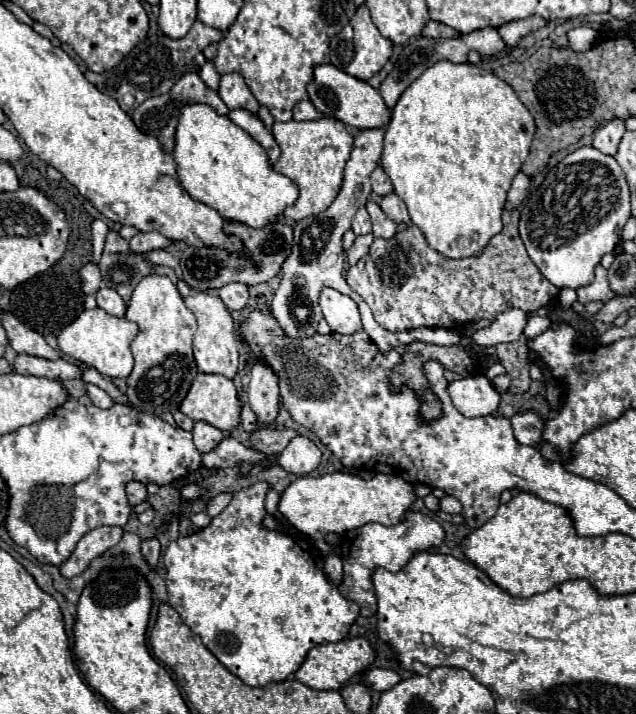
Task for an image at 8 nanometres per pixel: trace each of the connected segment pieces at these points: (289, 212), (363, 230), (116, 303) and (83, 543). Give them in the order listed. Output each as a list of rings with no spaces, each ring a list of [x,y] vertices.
[[[324,116],[310,122],[296,122],[296,120],[274,122],[272,134],[282,150],[282,156],[274,164],[274,170],[294,180],[300,188],[300,198],[296,200],[294,206],[284,210],[284,218],[302,220],[306,216],[324,212],[340,190],[344,164],[350,158],[354,138],[348,132],[348,128],[340,120]]]
[[[360,208],[352,220],[352,230],[354,234],[368,234],[372,232],[372,222],[370,222],[370,214],[366,212],[366,208]]]
[[[100,288],[96,292],[96,302],[102,310],[106,310],[112,316],[124,316],[126,314],[126,302],[112,288]]]
[[[102,526],[102,528],[90,530],[88,534],[84,534],[80,538],[72,556],[60,566],[60,574],[68,580],[82,574],[94,558],[102,556],[108,548],[116,546],[120,542],[122,534],[124,534],[124,530],[118,526]]]

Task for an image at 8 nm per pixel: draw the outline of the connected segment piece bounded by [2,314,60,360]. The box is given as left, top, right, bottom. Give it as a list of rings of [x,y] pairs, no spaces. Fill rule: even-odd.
[[[2,314],[2,324],[6,328],[10,346],[18,354],[30,354],[30,356],[38,356],[38,358],[46,358],[46,360],[58,360],[60,358],[60,352],[50,348],[38,332],[26,328],[16,316]]]

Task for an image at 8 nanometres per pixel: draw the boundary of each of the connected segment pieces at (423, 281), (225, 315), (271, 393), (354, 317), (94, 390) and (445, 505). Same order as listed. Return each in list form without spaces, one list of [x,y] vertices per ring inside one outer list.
[[[504,210],[502,212],[502,232],[492,236],[488,246],[482,250],[480,256],[468,256],[460,260],[452,260],[442,256],[440,252],[432,250],[418,226],[410,226],[406,230],[400,230],[394,238],[374,238],[370,252],[350,270],[346,272],[348,286],[362,296],[362,300],[372,308],[372,314],[376,322],[390,330],[390,332],[404,332],[412,328],[452,328],[456,324],[464,324],[470,320],[492,320],[498,312],[504,312],[508,308],[520,308],[524,312],[538,310],[546,306],[556,294],[558,288],[552,286],[536,268],[536,264],[528,258],[526,248],[518,236],[518,210]]]
[[[194,292],[184,302],[198,320],[198,330],[194,334],[194,358],[198,364],[198,372],[210,372],[210,374],[222,374],[226,378],[234,378],[238,372],[238,358],[240,358],[238,340],[236,340],[234,320],[226,310],[226,306],[222,304],[220,296],[208,292]]]
[[[258,358],[250,370],[250,386],[246,396],[258,420],[274,422],[278,414],[278,376],[262,358]]]
[[[326,288],[320,294],[320,308],[322,314],[336,334],[354,334],[362,330],[360,310],[350,296],[340,294],[338,290]]]
[[[88,386],[88,396],[90,396],[90,400],[98,406],[98,408],[112,408],[114,406],[114,400],[104,392],[104,390],[100,390],[98,386]]]
[[[444,496],[440,500],[440,510],[448,512],[448,514],[458,514],[458,512],[462,512],[462,504],[452,496]]]

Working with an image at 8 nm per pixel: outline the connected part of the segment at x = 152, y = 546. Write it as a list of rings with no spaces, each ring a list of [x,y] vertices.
[[[152,538],[152,540],[144,540],[144,542],[142,542],[142,556],[144,556],[146,564],[148,564],[152,570],[156,570],[156,568],[158,568],[160,544],[158,544],[158,540],[156,540],[156,538]]]

